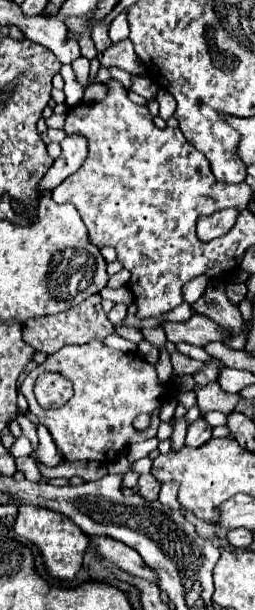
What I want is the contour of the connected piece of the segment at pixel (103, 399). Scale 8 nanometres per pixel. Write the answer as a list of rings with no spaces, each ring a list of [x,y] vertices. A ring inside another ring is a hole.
[[[101,341],[85,345],[65,347],[47,357],[43,365],[33,369],[21,383],[21,393],[29,401],[29,411],[49,429],[59,455],[65,461],[101,461],[111,463],[119,451],[131,443],[145,441],[157,435],[159,415],[157,407],[161,397],[169,393],[157,381],[155,367],[141,359],[137,353],[121,353],[105,347]],[[43,373],[61,373],[73,383],[75,395],[59,409],[43,409],[35,401],[33,385]],[[139,413],[151,413],[151,425],[145,431],[137,431],[133,421]]]

